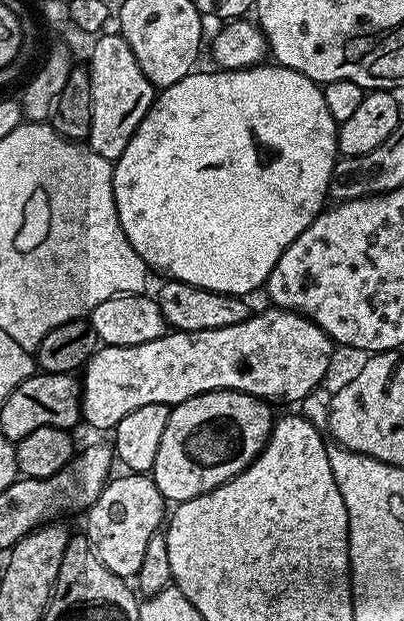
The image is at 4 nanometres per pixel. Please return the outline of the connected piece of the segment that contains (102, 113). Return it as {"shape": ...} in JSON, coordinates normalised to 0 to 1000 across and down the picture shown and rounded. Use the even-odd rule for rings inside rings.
{"shape":[[[250,55],[228,66],[230,79],[220,84],[220,137],[225,138],[225,209],[215,235],[245,254],[265,254],[287,261],[314,242],[314,229],[334,216],[344,196],[379,169],[384,143],[364,132],[364,119],[344,113],[344,100],[334,100],[334,87],[324,87],[324,74],[297,55]]]}

